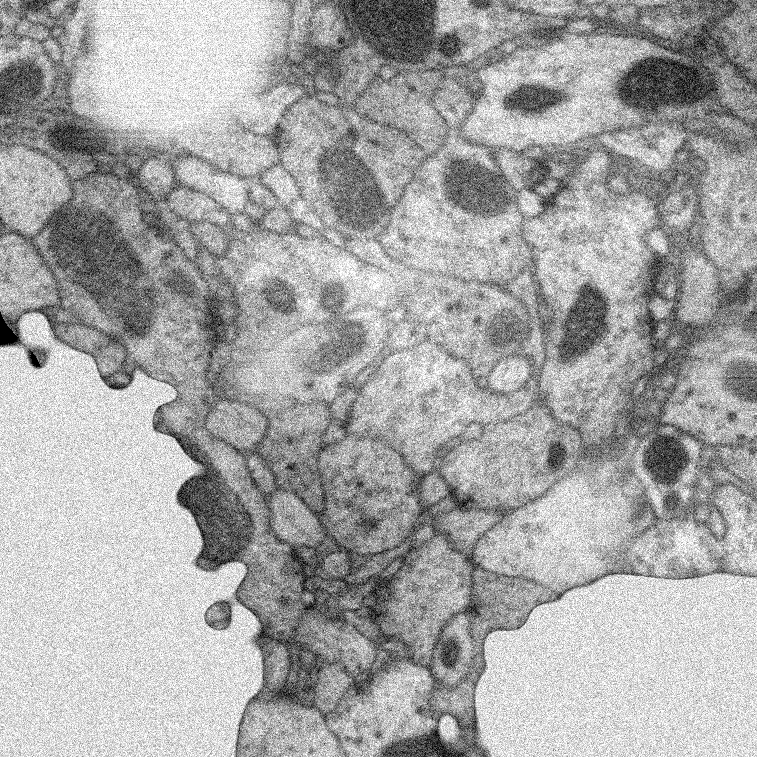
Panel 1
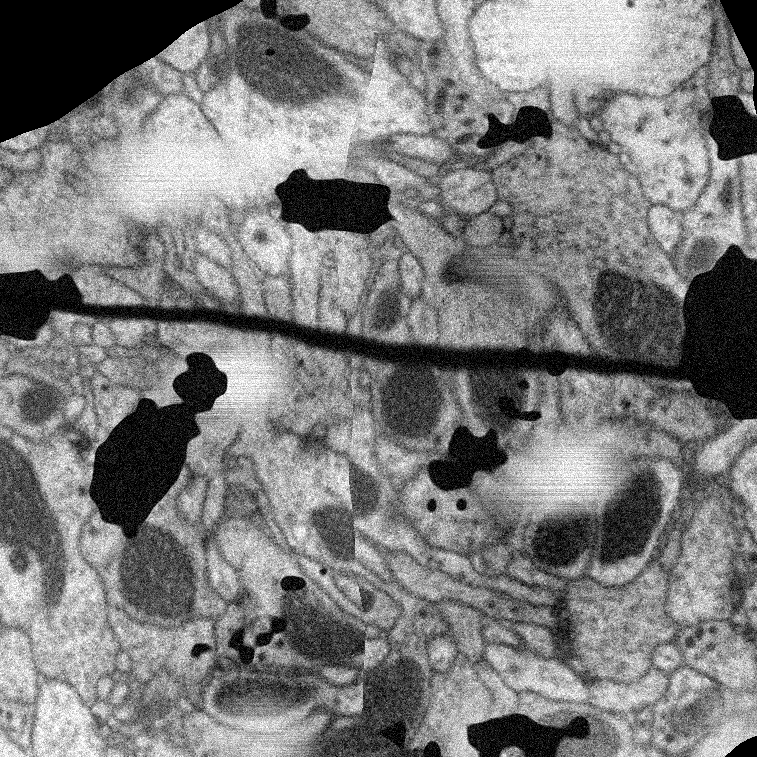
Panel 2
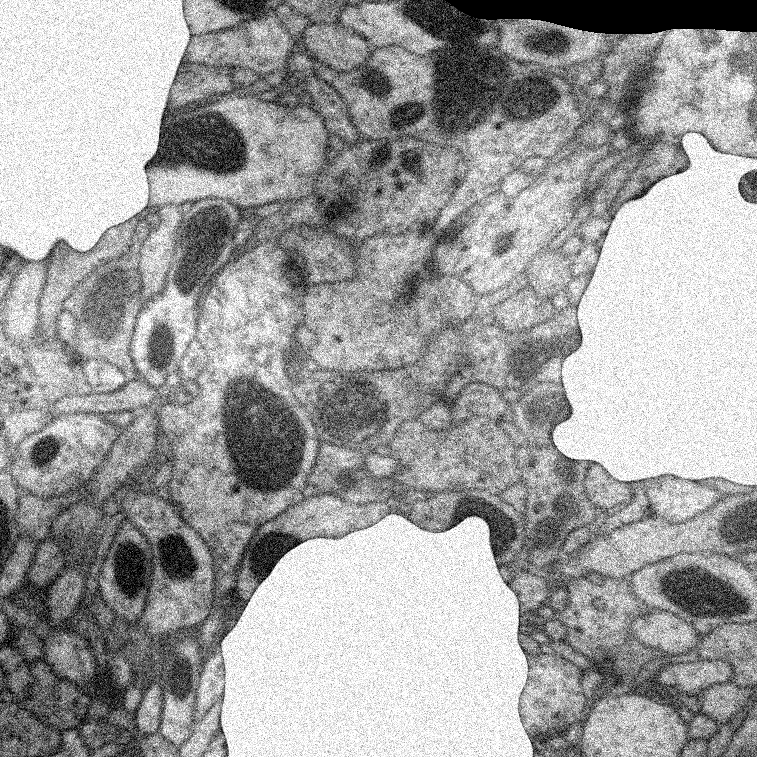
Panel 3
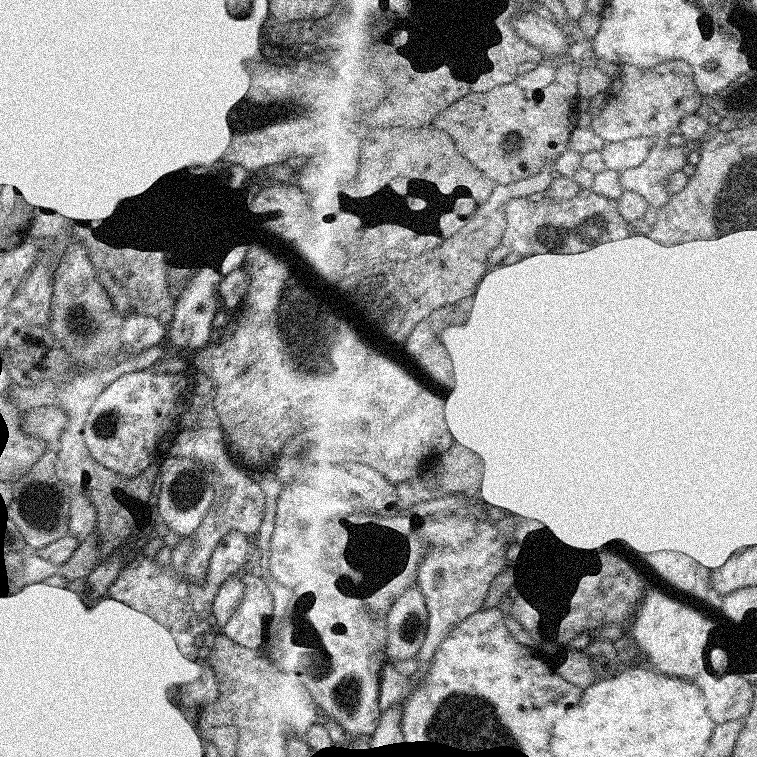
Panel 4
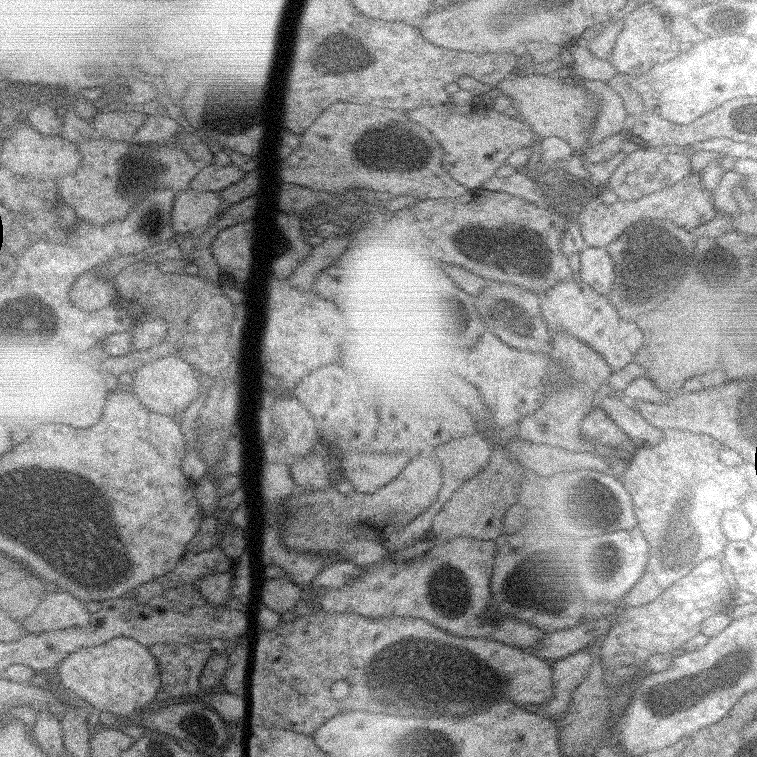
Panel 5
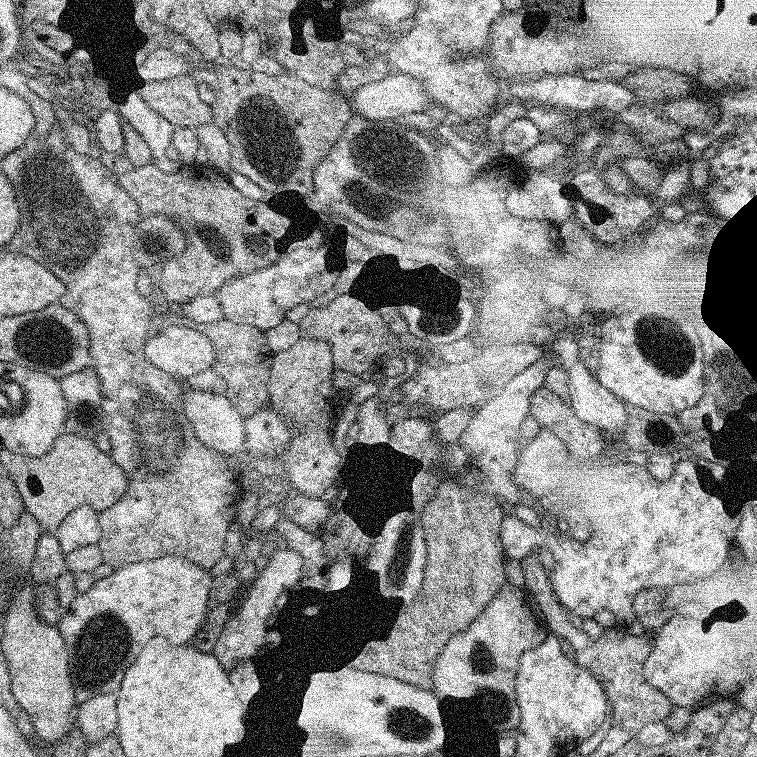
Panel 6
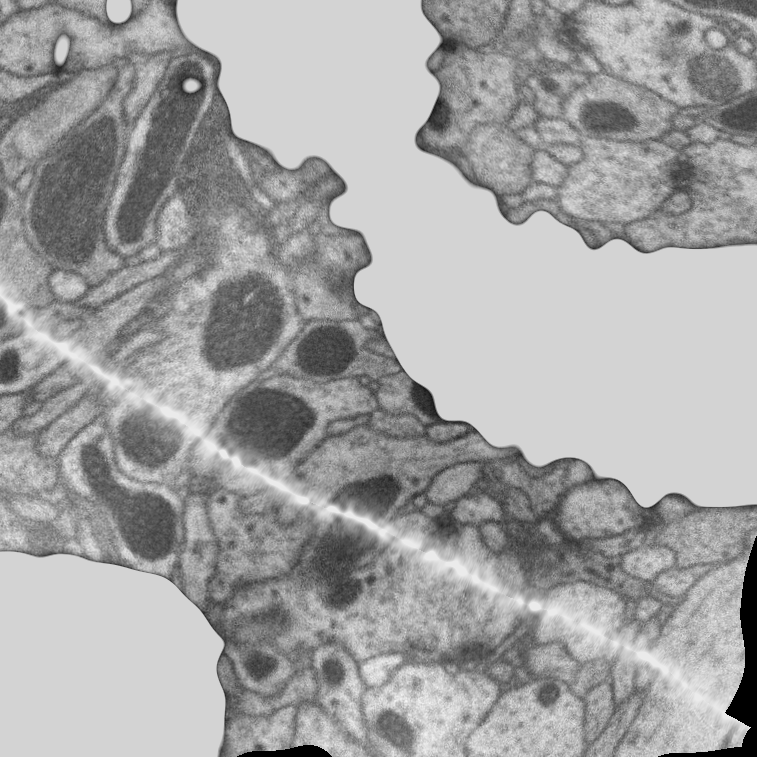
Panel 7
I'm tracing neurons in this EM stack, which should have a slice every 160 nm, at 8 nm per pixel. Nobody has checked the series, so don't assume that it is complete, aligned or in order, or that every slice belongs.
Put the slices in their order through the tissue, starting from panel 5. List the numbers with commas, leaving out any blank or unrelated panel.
5, 2, 7, 3, 4, 1, 6

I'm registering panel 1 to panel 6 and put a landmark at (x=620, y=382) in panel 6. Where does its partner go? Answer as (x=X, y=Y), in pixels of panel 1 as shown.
(x=684, y=418)

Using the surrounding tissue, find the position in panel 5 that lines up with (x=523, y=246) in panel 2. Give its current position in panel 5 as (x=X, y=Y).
(x=295, y=606)

